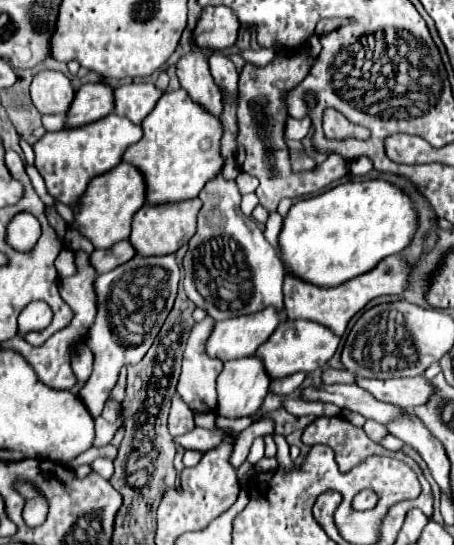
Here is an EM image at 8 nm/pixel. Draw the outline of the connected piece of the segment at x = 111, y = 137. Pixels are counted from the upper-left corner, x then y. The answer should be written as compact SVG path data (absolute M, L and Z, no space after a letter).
M109 114L103 120L79 128L45 132L45 136L33 144L35 168L43 176L47 190L53 198L67 206L75 206L79 204L79 198L85 194L89 180L115 168L121 162L125 150L137 140L141 140L141 136L143 136L141 126L135 126L133 122L117 114Z

